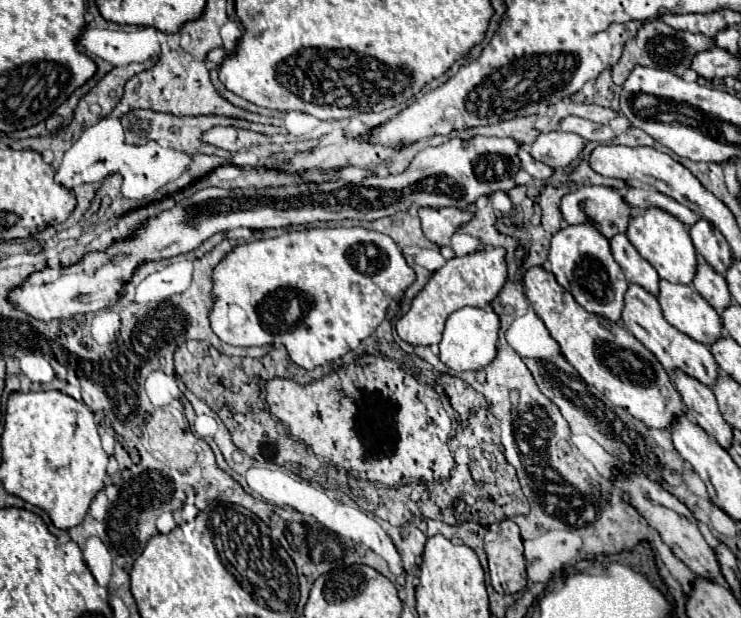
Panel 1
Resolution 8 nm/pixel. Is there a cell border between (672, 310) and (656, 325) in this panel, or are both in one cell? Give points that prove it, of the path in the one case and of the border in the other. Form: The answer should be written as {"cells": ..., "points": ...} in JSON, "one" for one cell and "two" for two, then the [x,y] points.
{"cells":"two","points":[[657,297],[665,320],[677,328],[679,332],[682,332],[682,335],[687,335],[690,339],[697,340],[697,342]]}

